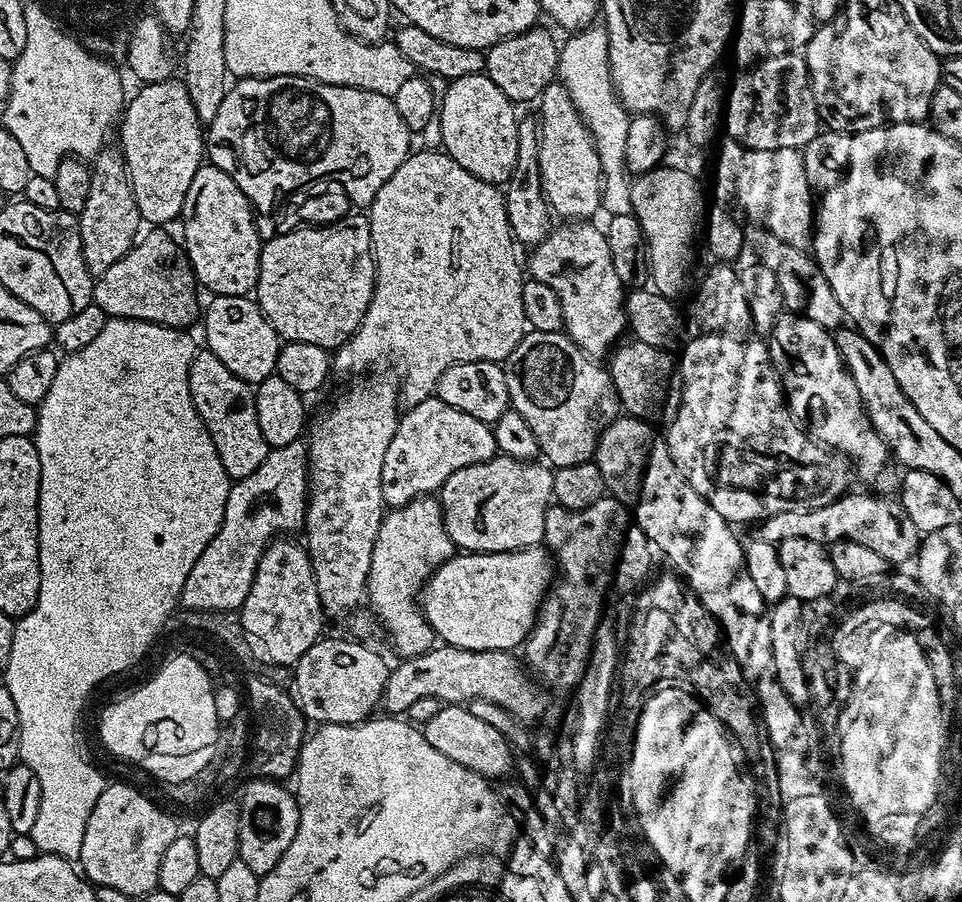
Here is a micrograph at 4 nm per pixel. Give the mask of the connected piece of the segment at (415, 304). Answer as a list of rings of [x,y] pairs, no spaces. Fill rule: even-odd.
[[[437,150],[437,152],[413,151],[404,159],[402,166],[398,166],[398,170],[394,170],[394,174],[390,174],[390,178],[386,178],[382,190],[378,190],[374,202],[368,205],[366,215],[372,239],[372,257],[376,263],[374,294],[370,298],[370,306],[366,306],[366,314],[362,318],[358,330],[354,330],[352,337],[335,349],[332,356],[332,372],[336,374],[341,372],[344,376],[352,376],[348,378],[360,378],[379,369],[376,368],[379,364],[390,364],[393,368],[391,371],[398,377],[400,399],[405,405],[411,406],[416,403],[418,398],[433,395],[438,378],[450,366],[475,360],[497,362],[507,360],[510,350],[514,350],[514,346],[518,346],[518,342],[522,342],[528,323],[526,314],[522,310],[522,286],[526,279],[526,272],[522,267],[521,257],[520,260],[516,257],[515,250],[517,251],[517,249],[514,247],[514,237],[506,214],[503,191],[497,185],[470,174],[470,170],[462,170],[462,166],[458,166],[458,162],[454,162],[454,158],[450,158],[443,150]]]

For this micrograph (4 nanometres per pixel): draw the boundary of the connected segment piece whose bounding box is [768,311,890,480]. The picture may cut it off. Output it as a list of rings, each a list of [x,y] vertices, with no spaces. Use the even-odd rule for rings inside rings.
[[[785,311],[776,317],[768,353],[772,355],[772,365],[780,374],[784,399],[793,416],[803,421],[807,431],[821,444],[844,453],[852,461],[859,479],[860,476],[864,480],[878,479],[887,470],[888,460],[890,464],[888,443],[870,422],[862,394],[844,364],[835,335],[829,329],[818,326],[818,322],[810,322],[810,318]]]

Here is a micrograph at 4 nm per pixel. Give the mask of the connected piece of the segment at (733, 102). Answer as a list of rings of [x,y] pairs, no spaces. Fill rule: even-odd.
[[[800,52],[778,54],[774,58],[766,58],[751,68],[741,71],[736,81],[731,81],[728,100],[724,105],[723,131],[727,139],[736,140],[742,146],[754,150],[786,150],[787,148],[803,149],[822,131],[820,111],[812,93],[812,79],[808,67]]]

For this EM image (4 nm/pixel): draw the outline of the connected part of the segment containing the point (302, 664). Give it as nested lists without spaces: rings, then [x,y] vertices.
[[[317,640],[306,654],[294,666],[296,677],[292,680],[291,691],[301,713],[308,722],[321,724],[363,724],[373,715],[372,712],[384,699],[384,687],[388,681],[390,664],[387,664],[372,648],[367,648],[367,643],[350,640]]]

